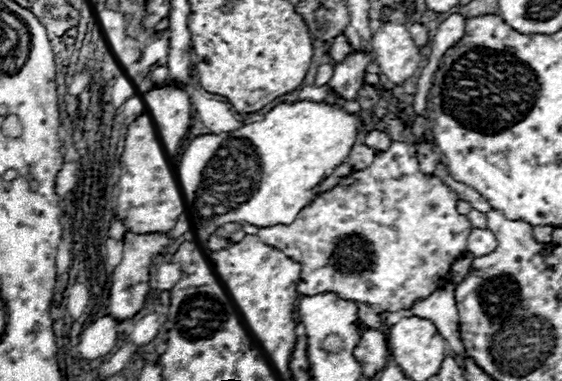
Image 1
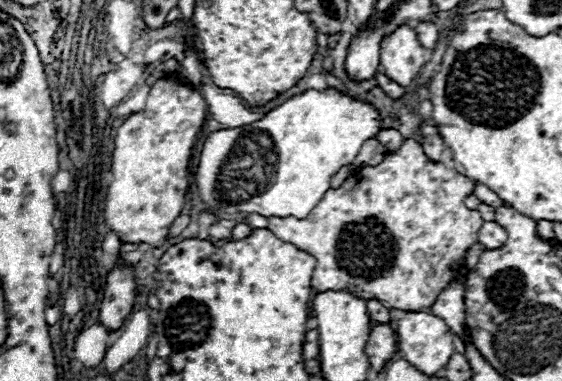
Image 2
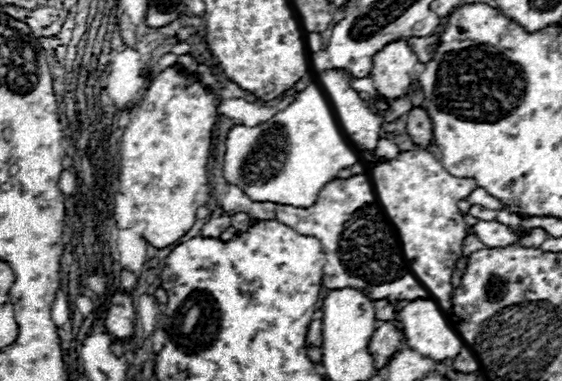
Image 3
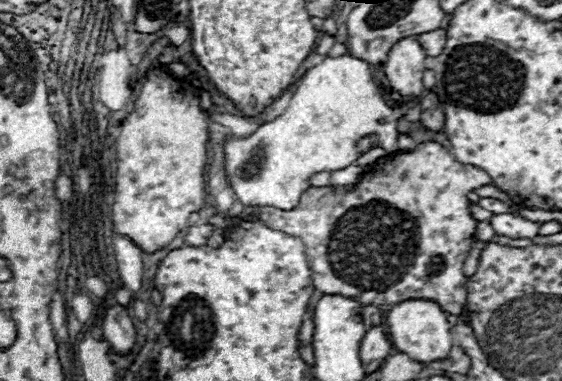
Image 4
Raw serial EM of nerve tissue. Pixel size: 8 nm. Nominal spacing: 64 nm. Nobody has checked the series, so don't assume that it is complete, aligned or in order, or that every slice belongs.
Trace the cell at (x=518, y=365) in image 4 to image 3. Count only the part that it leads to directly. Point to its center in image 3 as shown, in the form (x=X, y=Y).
(x=524, y=313)

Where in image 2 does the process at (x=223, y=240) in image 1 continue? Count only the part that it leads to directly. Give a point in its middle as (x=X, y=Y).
(x=222, y=231)

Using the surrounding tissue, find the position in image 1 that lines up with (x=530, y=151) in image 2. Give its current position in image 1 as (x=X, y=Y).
(x=524, y=154)

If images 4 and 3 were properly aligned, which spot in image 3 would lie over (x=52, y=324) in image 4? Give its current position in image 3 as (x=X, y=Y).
(x=56, y=322)

